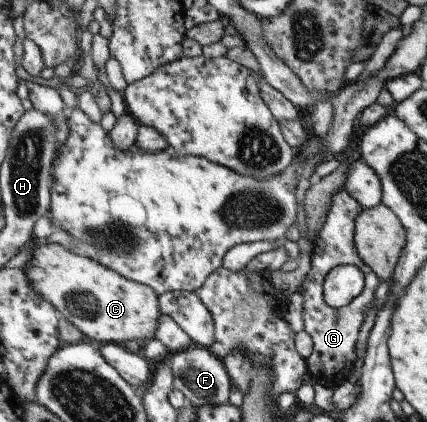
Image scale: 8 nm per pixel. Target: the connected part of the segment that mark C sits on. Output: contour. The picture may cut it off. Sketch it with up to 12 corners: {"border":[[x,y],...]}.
{"border":[[59,244],[23,273],[88,342],[153,336],[155,292]]}

